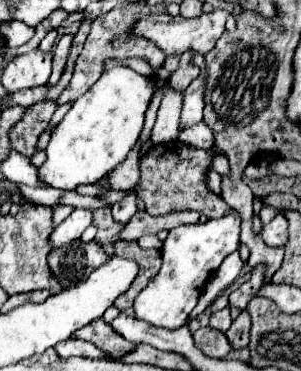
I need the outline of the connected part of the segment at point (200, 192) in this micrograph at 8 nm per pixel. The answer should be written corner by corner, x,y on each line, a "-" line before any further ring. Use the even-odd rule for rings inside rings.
165,142
153,146
139,162
141,166
141,178
137,186
133,188
137,196
145,202
145,210
151,216
161,216
169,212
181,212
181,210
197,210
205,214
207,218
221,218
231,208
223,202
221,196
213,194
207,188
207,172
211,170
213,156
223,154
215,146
209,150
185,146
183,142

